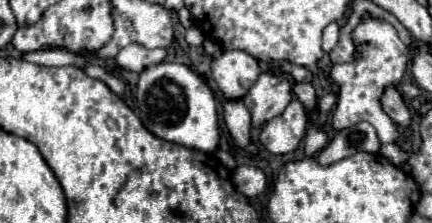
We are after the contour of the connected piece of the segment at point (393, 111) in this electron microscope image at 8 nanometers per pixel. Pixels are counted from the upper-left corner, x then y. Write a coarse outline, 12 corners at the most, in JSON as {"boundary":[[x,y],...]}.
{"boundary":[[395,87],[383,91],[381,107],[395,123],[409,127],[409,109]]}

